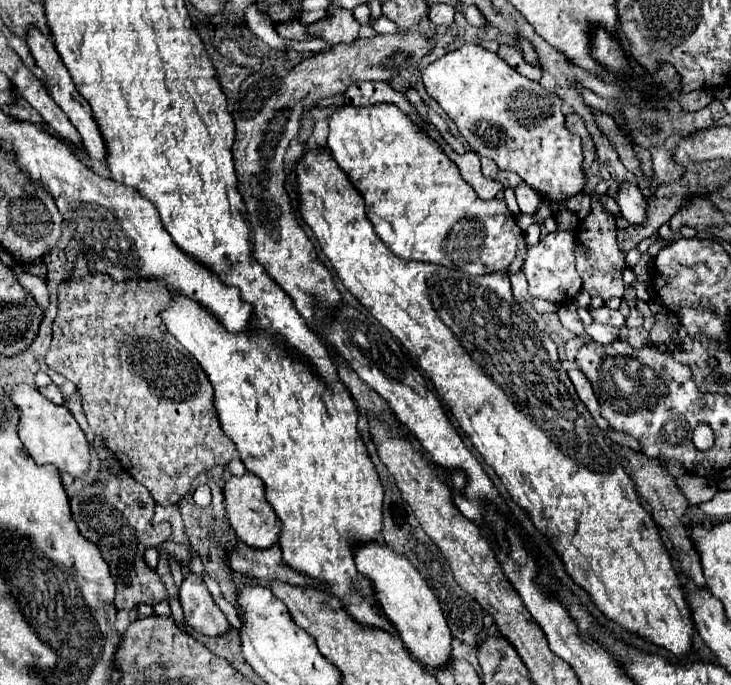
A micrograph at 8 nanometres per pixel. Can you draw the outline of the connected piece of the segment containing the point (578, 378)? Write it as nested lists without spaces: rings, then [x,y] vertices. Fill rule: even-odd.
[[[570,370],[570,372],[568,372],[568,376],[570,376],[570,380],[572,380],[572,384],[574,384],[574,388],[576,388],[576,392],[578,392],[580,400],[582,400],[582,402],[586,404],[586,408],[590,410],[592,418],[600,424],[600,428],[602,428],[602,430],[606,430],[606,428],[608,428],[608,422],[600,416],[598,400],[596,400],[596,396],[594,396],[592,386],[590,386],[590,382],[586,380],[586,376],[584,376],[580,370]]]

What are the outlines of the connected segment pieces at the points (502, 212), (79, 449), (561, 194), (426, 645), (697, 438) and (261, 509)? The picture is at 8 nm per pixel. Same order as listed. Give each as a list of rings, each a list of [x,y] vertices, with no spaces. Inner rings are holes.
[[[394,104],[374,106],[338,106],[328,118],[328,148],[338,166],[348,174],[354,188],[366,202],[366,216],[378,238],[400,258],[442,264],[466,274],[514,274],[526,258],[524,232],[516,224],[504,200],[480,200],[474,188],[462,180],[458,166],[442,152],[428,134],[424,134],[408,114]]]
[[[18,384],[10,394],[12,402],[20,408],[20,426],[18,434],[22,444],[26,446],[28,454],[34,458],[36,464],[52,464],[60,472],[68,472],[74,478],[82,478],[90,466],[90,444],[82,428],[78,426],[72,412],[62,404],[56,406],[48,398],[44,398],[34,386]]]
[[[464,44],[426,66],[422,82],[478,156],[492,158],[500,170],[514,170],[552,202],[562,202],[584,188],[582,144],[578,134],[566,130],[562,98],[554,94],[552,108],[536,108],[536,98],[544,96],[542,86],[512,70],[498,54],[478,44]],[[524,110],[540,112],[526,116]]]
[[[370,542],[356,546],[356,568],[374,582],[376,598],[388,616],[388,620],[398,626],[398,636],[402,638],[408,652],[430,668],[444,668],[454,658],[452,656],[452,634],[450,626],[442,614],[438,598],[428,588],[424,578],[416,568],[402,556],[394,554],[382,542]]]
[[[700,422],[696,428],[694,428],[694,444],[700,448],[700,450],[708,450],[712,448],[714,444],[714,434],[710,430],[710,426],[706,422]]]
[[[246,472],[244,476],[228,478],[224,484],[224,506],[226,506],[226,518],[232,530],[236,532],[238,540],[248,542],[248,546],[256,548],[268,548],[278,542],[278,532],[280,532],[278,518],[270,508],[270,504],[266,502],[264,482],[256,474]]]

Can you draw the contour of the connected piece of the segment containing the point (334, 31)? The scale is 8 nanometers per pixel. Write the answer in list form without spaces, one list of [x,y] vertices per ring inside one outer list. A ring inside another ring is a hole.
[[[330,2],[326,16],[318,22],[312,22],[306,26],[306,32],[314,38],[324,40],[326,44],[350,44],[358,38],[360,24],[356,22],[354,14],[346,8],[338,8]]]

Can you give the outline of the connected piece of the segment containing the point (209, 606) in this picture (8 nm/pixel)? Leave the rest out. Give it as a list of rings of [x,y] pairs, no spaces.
[[[188,572],[180,584],[180,604],[184,610],[184,620],[196,632],[204,636],[224,634],[230,624],[226,622],[220,608],[214,604],[200,574]]]

